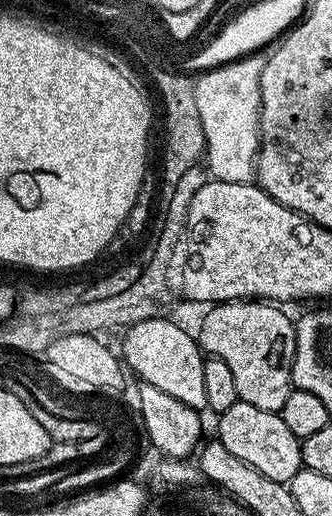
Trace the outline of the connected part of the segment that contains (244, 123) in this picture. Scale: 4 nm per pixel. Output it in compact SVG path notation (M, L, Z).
M243 56L239 60L201 72L196 77L194 90L205 132L206 169L215 180L242 183L251 182L256 176L256 155L262 140L260 76L265 63L265 58L258 56Z

